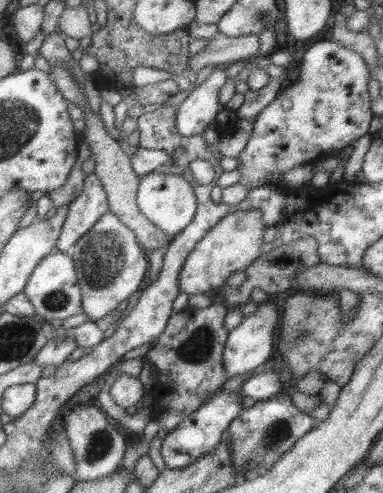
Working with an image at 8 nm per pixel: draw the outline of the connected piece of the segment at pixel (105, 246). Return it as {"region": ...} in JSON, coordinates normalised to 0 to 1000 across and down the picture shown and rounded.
{"region":[[[277,424],[256,446],[217,475],[180,507],[188,531],[193,531],[193,550],[198,556],[198,574],[209,582],[211,635],[230,641],[232,651],[256,651],[266,641],[277,641],[287,631],[321,609],[332,609],[345,594],[368,588],[384,570],[389,531],[386,511],[358,491],[350,471],[326,454],[319,454],[308,440]]]}

